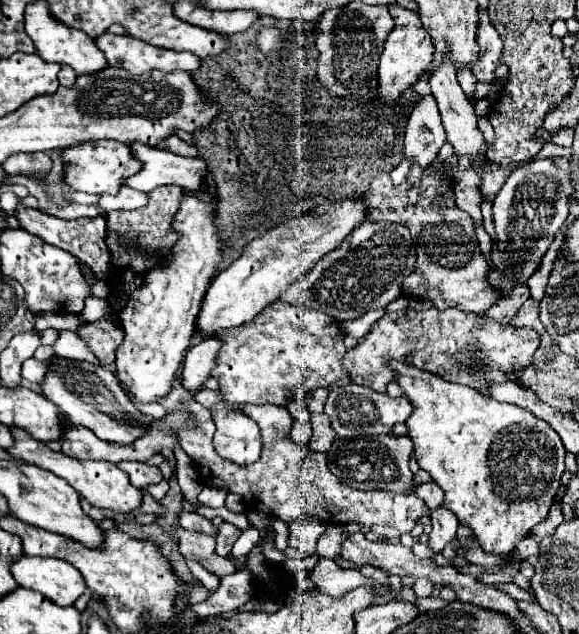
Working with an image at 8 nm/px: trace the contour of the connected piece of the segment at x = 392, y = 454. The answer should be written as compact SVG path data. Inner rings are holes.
M384 433L378 437L338 437L328 451L328 467L334 475L340 477L346 485L360 489L360 491L374 491L374 489L388 489L396 493L412 493L418 495L428 509L436 509L442 503L442 491L434 481L428 481L420 487L412 487L412 471L408 467L408 455L412 455L412 441L410 437L398 437L394 433Z

